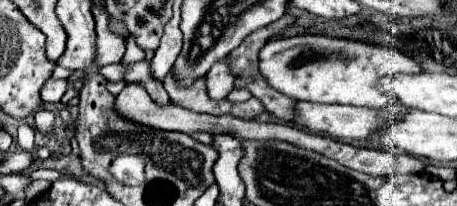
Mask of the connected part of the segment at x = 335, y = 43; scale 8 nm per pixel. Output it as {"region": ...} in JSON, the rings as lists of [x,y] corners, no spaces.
{"region":[[[298,35],[290,39],[276,39],[268,41],[258,55],[258,71],[266,79],[266,83],[276,89],[282,95],[288,95],[296,101],[314,101],[314,103],[340,103],[340,105],[360,105],[360,107],[372,107],[380,109],[390,103],[396,103],[390,99],[390,95],[376,89],[376,81],[382,75],[394,75],[394,73],[418,73],[420,67],[414,63],[414,59],[402,55],[396,49],[386,47],[374,47],[368,43],[348,43],[348,39],[326,39],[324,35]]]}

